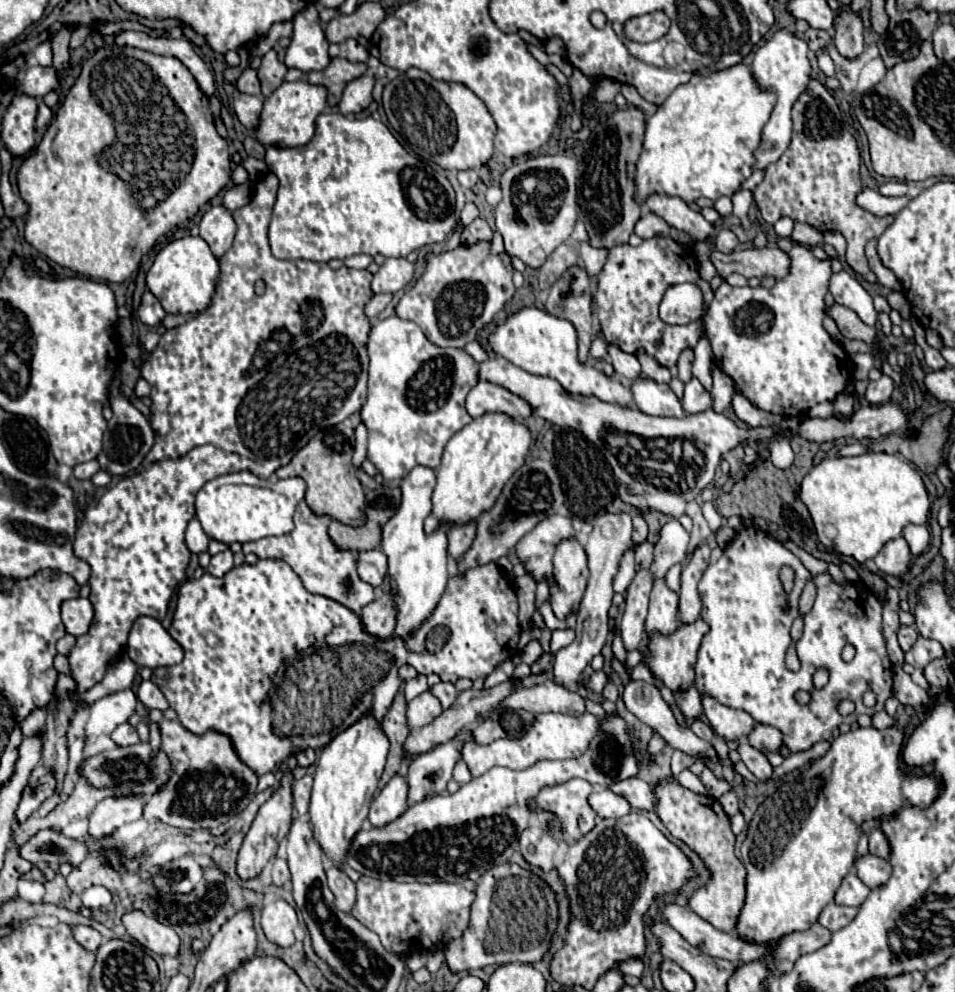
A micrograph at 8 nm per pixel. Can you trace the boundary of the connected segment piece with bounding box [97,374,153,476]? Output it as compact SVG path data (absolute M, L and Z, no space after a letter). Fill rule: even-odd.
M119 374L111 384L111 408L113 408L113 418L109 420L109 426L105 430L103 450L97 456L97 460L101 464L101 470L115 474L115 476L127 476L127 474L133 474L141 466L143 458L151 450L153 430L149 426L149 420L119 392Z

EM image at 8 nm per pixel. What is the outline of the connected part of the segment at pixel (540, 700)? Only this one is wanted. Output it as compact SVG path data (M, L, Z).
M547 680L543 684L513 690L501 708L523 708L527 712L561 712L569 716L579 716L585 712L585 698L575 692L563 690L563 686L555 686L555 682Z

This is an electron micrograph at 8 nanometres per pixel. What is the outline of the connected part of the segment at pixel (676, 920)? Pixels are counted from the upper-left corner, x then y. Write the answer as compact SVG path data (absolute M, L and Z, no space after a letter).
M663 904L659 908L659 914L661 918L671 926L675 928L691 946L703 950L705 954L709 956L715 956L715 958L723 958L723 960L729 960L729 962L751 962L751 960L767 960L767 948L765 946L755 946L755 944L749 944L749 942L743 942L743 938L739 938L737 934L725 934L721 930L715 930L709 922L705 922L703 918L699 918L695 912L691 912L689 908L683 908L679 904Z

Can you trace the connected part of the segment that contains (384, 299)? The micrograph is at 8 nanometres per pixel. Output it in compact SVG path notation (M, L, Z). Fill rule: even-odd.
M377 294L377 296L373 296L373 298L365 304L365 314L367 314L367 318L373 320L373 318L389 304L389 300L391 300L391 294Z

